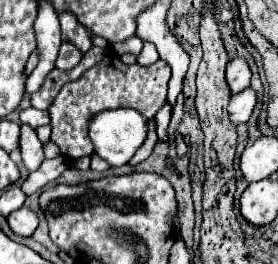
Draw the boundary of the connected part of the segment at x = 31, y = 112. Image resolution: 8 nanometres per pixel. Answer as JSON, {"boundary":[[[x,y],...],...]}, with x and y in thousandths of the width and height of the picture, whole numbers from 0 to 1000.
{"boundary":[[[97,409],[97,417],[76,417],[76,462],[83,470],[104,470],[112,485],[133,485],[133,477],[162,477],[176,470],[176,432],[155,424],[155,417],[133,417],[133,409]]]}

